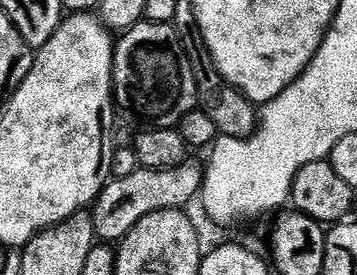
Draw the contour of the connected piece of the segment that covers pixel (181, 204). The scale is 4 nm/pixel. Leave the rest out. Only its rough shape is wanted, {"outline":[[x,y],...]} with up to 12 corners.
{"outline":[[193,161],[112,179],[97,224],[178,211],[204,187]]}

